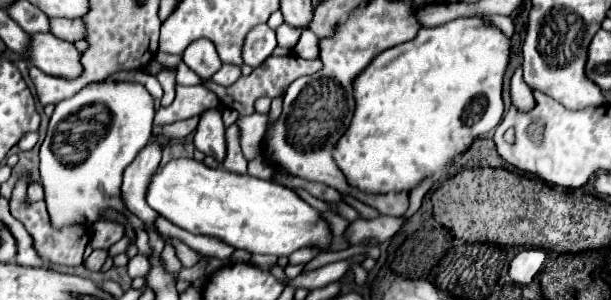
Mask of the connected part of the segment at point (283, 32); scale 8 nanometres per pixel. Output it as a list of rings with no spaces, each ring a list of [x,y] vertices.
[[[283,22],[283,24],[276,29],[276,38],[279,46],[283,46],[283,48],[287,48],[287,50],[293,50],[295,44],[297,44],[297,40],[299,40],[299,36],[301,36],[301,32],[303,32],[303,28],[299,30],[297,26],[291,26],[291,24]]]

